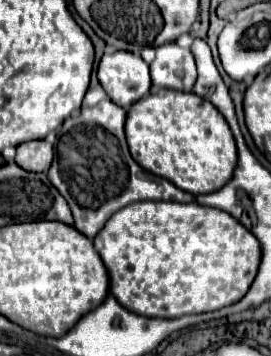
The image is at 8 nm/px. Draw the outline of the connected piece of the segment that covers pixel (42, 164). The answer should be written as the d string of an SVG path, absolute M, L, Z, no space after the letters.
M29 141L17 147L17 165L27 171L47 171L53 159L53 149L47 141Z

